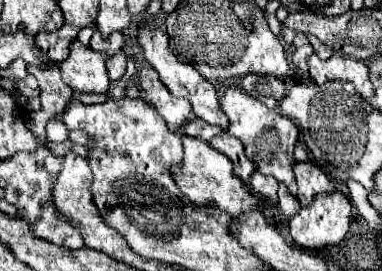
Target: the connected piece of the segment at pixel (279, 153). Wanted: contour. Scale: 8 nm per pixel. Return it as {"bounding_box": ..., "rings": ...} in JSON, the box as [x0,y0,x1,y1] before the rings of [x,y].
{"bounding_box":[221,89,299,195],"rings":[[[229,89],[223,95],[221,109],[229,117],[227,133],[237,137],[243,143],[245,153],[255,163],[257,171],[263,173],[263,175],[273,175],[277,181],[285,183],[289,187],[289,191],[295,195],[297,185],[295,185],[295,179],[293,179],[293,163],[295,163],[293,149],[295,149],[295,143],[299,139],[297,125],[291,119],[283,117],[281,113],[267,109],[261,101],[245,95],[239,89]]]}

